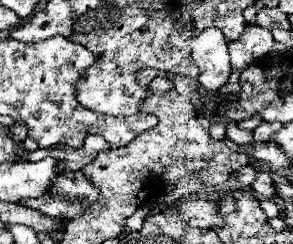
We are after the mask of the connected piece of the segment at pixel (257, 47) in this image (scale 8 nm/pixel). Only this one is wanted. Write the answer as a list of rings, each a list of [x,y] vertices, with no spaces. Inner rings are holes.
[[[248,24],[238,40],[228,42],[232,72],[226,86],[220,88],[220,92],[224,92],[228,98],[232,98],[234,92],[238,92],[240,70],[246,68],[248,64],[260,60],[264,54],[270,54],[272,48],[274,48],[272,32],[258,24]]]

